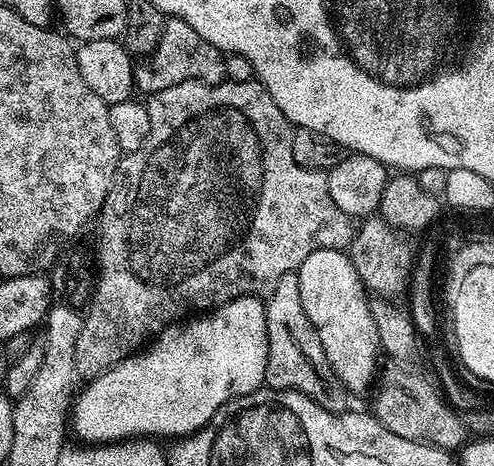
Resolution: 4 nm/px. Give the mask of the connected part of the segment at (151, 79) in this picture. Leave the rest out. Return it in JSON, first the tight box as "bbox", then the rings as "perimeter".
{"bbox":[135,17,225,96],"perimeter":[[[168,17],[163,23],[161,40],[155,51],[146,61],[135,66],[136,91],[150,96],[165,88],[173,88],[173,84],[204,82],[207,86],[215,86],[225,78],[224,57],[223,51],[209,44],[209,40],[201,40],[201,36],[197,36],[183,18]]]}

